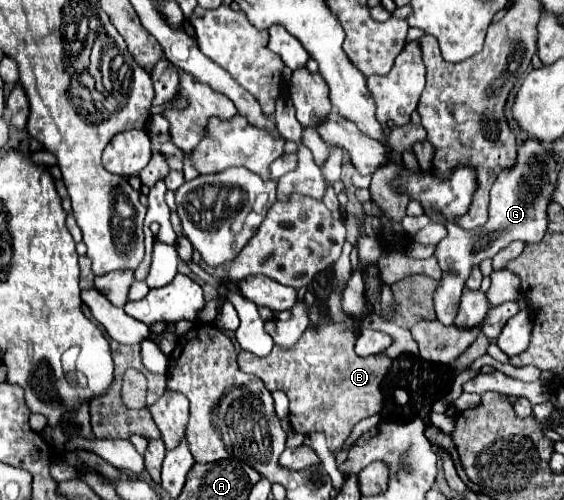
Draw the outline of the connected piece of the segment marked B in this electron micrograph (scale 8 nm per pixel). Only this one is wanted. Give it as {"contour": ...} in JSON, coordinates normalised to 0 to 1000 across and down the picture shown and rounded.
{"contour":[[[605,578],[587,582],[576,606],[576,630],[583,642],[566,654],[548,654],[516,698],[488,690],[473,714],[456,714],[441,702],[427,702],[420,714],[431,746],[456,750],[477,782],[495,778],[512,794],[516,854],[534,870],[548,870],[555,862],[576,866],[583,902],[608,890],[629,846],[679,818],[683,794],[676,762],[693,734],[693,718],[686,710],[637,714],[626,702],[644,638],[612,626],[605,614],[605,590]]]}

